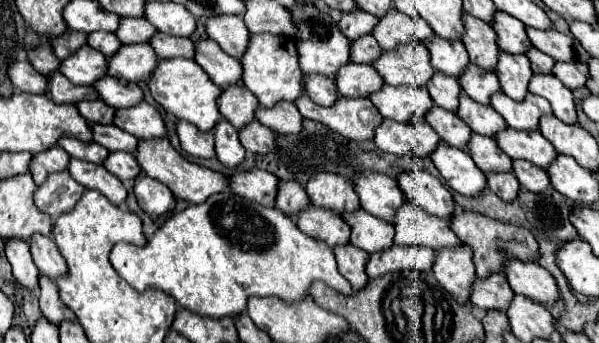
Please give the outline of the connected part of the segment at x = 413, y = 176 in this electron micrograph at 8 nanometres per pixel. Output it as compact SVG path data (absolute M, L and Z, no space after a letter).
M410 170L398 174L398 186L408 200L418 202L426 212L446 220L452 216L452 194L438 178L434 178L426 170Z

